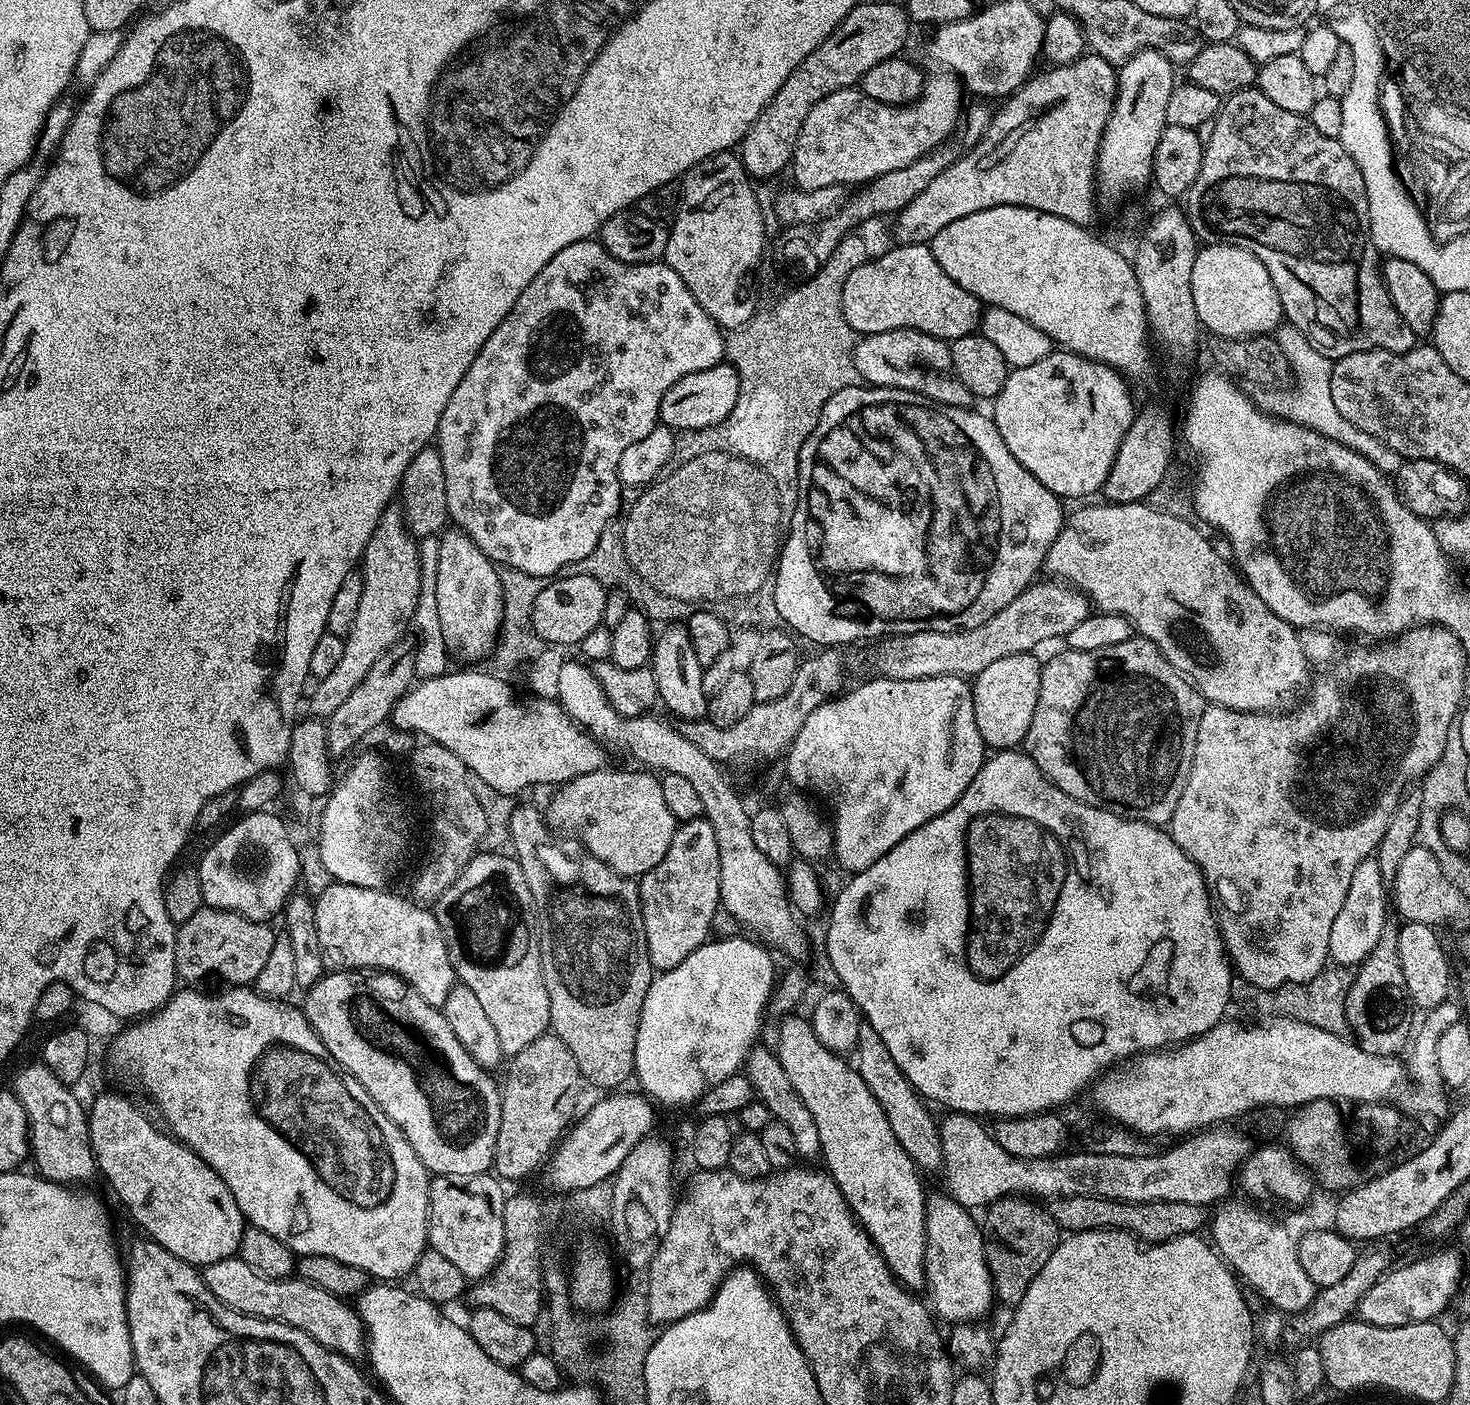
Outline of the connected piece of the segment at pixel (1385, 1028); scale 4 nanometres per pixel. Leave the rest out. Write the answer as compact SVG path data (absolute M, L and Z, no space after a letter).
M1395 923L1385 924L1378 946L1370 950L1355 972L1356 977L1353 980L1351 977L1344 999L1348 1027L1355 1043L1366 1050L1366 1054L1399 1057L1409 1047L1414 1035L1414 1005L1406 990L1406 977L1402 974L1402 962L1398 958L1398 928Z

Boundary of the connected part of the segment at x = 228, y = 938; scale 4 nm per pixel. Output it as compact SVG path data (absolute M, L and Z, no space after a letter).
M199 908L193 917L176 930L176 975L185 985L196 986L207 976L217 976L228 986L248 986L258 978L262 966L270 958L276 944L277 933L271 932L264 922L247 920L237 912L227 912L221 908Z

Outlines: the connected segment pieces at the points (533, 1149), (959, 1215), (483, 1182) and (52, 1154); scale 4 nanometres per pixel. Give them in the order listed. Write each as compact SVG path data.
M554 1034L534 1038L526 1050L511 1057L508 1077L502 1080L498 1142L494 1146L494 1172L501 1181L524 1180L549 1159L554 1145L577 1115L582 1077L574 1054Z
M947 1194L941 1196L927 1197L924 1213L926 1214L926 1250L924 1251L924 1283L926 1285L927 1303L931 1311L941 1321L949 1320L949 1325L967 1324L969 1322L980 1322L984 1315L994 1305L994 1293L992 1290L992 1279L988 1269L988 1259L984 1256L984 1234L971 1211L963 1208L957 1200L953 1200Z
M488 1172L478 1174L433 1175L428 1181L428 1243L427 1247L438 1250L458 1270L462 1270L465 1281L483 1280L500 1263L504 1254L504 1201L505 1185Z
M42 1062L28 1064L16 1076L14 1085L16 1097L28 1115L28 1131L30 1133L30 1160L36 1163L35 1171L45 1180L53 1184L67 1184L69 1186L83 1185L83 1180L88 1180L97 1175L96 1155L92 1153L92 1139L88 1129L88 1112L74 1098L71 1087L62 1083L56 1075Z

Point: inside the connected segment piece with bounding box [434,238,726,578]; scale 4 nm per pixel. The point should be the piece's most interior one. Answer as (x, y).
(530, 442)

